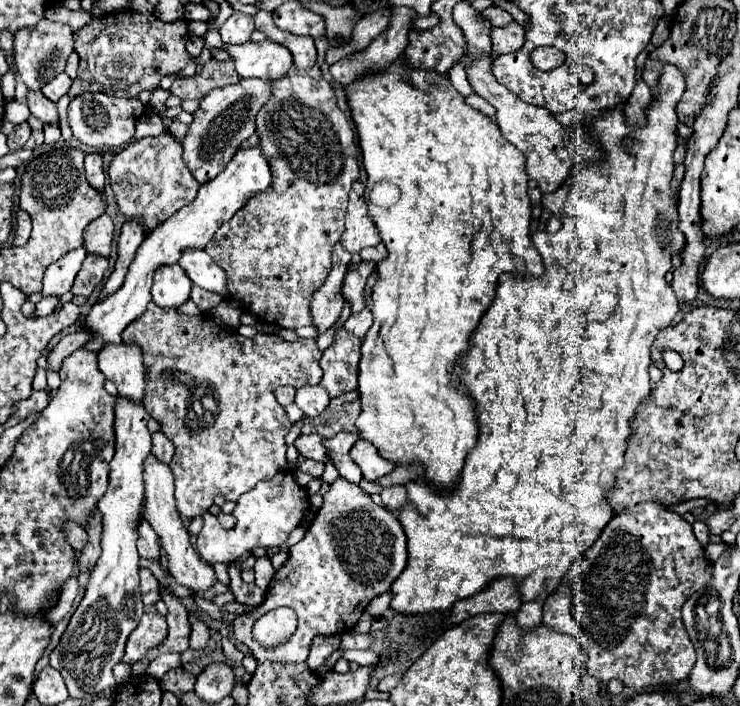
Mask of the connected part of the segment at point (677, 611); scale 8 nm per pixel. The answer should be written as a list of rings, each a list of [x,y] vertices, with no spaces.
[[[642,502],[638,506],[634,506],[634,512],[622,512],[622,514],[616,514],[608,524],[606,528],[602,530],[600,538],[592,544],[592,548],[586,550],[586,558],[580,556],[572,566],[570,570],[564,574],[562,582],[560,582],[560,588],[546,598],[544,602],[544,624],[550,626],[552,630],[556,632],[564,632],[564,634],[570,634],[572,638],[578,640],[578,644],[582,646],[582,650],[586,652],[588,656],[588,674],[594,676],[596,680],[600,682],[608,682],[612,678],[618,678],[624,686],[628,688],[634,688],[634,690],[640,690],[640,688],[650,688],[650,686],[658,686],[658,684],[668,684],[668,682],[678,682],[678,680],[684,680],[688,678],[694,662],[696,662],[696,652],[694,652],[694,646],[688,638],[688,634],[684,627],[681,618],[682,604],[700,588],[704,588],[708,582],[710,582],[710,576],[712,576],[712,562],[704,556],[704,548],[700,546],[700,542],[696,540],[694,532],[692,532],[692,524],[688,524],[682,516],[678,516],[676,512],[664,508],[662,504],[658,502]]]

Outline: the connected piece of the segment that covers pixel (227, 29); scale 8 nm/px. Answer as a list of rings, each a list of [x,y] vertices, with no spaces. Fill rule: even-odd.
[[[234,12],[220,28],[224,44],[244,44],[250,40],[252,32],[254,32],[254,20],[250,14],[244,12]]]

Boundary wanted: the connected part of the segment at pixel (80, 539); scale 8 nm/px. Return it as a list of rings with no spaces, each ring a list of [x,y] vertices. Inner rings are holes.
[[[68,522],[68,526],[64,526],[64,534],[68,534],[68,542],[72,548],[84,550],[86,534],[84,534],[82,526],[76,526],[76,522]]]

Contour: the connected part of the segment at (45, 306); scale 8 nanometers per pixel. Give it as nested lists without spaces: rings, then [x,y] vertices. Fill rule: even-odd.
[[[59,296],[43,297],[42,300],[35,305],[36,310],[34,315],[31,318],[37,319],[53,313],[55,307],[58,304],[59,299],[60,299]]]

